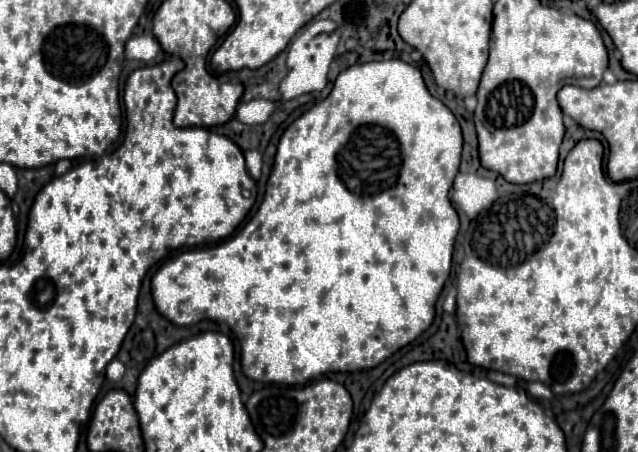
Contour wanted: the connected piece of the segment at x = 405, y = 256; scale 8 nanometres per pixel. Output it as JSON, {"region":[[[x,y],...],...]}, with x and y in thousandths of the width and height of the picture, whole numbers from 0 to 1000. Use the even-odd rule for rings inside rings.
{"region":[[[611,131],[611,135],[564,139],[539,153],[527,170],[517,210],[505,228],[473,250],[439,303],[436,334],[429,347],[429,374],[420,396],[420,418],[411,454],[404,458],[404,471],[398,476],[398,489],[389,489],[370,520],[339,542],[279,560],[273,573],[263,573],[241,604],[238,657],[245,684],[270,715],[285,723],[310,715],[317,706],[351,710],[376,754],[379,821],[386,834],[398,843],[476,852],[489,834],[508,830],[514,821],[564,821],[596,808],[614,781],[621,781],[624,772],[646,759],[655,741],[661,741],[680,706],[680,675],[705,608],[712,524],[718,515],[718,471],[708,458],[702,427],[718,383],[721,338],[724,338],[721,277],[708,254],[708,246],[693,223],[674,210],[655,148],[630,131]]]}

